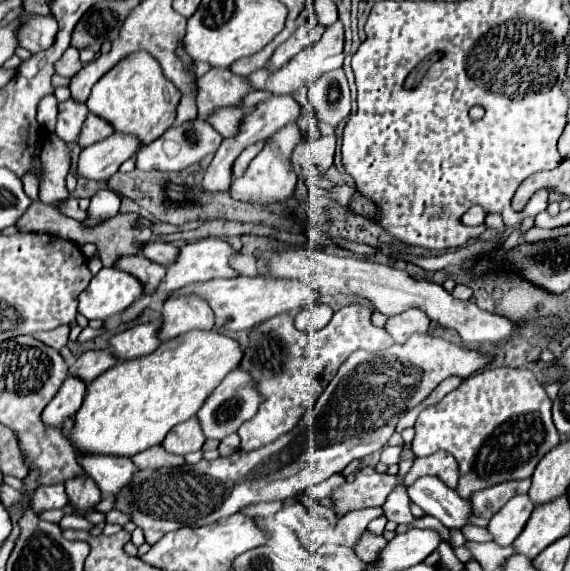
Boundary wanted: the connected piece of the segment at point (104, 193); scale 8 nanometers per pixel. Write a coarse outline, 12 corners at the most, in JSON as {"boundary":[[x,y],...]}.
{"boundary":[[100,189],[88,207],[82,227],[96,227],[114,217],[120,197]]}

